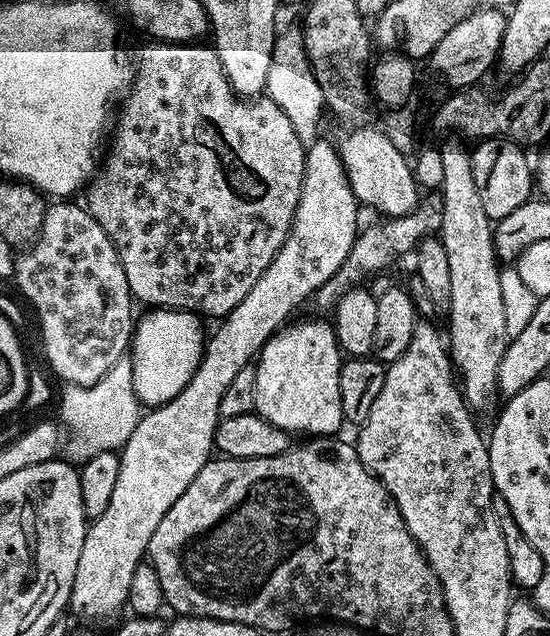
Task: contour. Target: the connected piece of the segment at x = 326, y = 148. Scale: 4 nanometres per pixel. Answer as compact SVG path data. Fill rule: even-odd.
M317 138L307 145L304 154L304 181L300 204L296 207L296 217L292 220L292 231L288 240L278 250L274 262L266 266L262 278L254 282L254 290L234 306L234 310L219 321L220 329L207 337L204 345L204 356L200 360L198 370L190 378L190 382L170 402L155 405L145 411L134 426L134 434L124 447L119 449L120 469L118 483L114 486L114 495L110 503L97 520L87 525L82 542L82 554L78 554L78 566L74 570L74 586L68 599L70 612L80 620L108 620L116 616L128 603L130 578L134 578L134 570L145 559L150 538L154 538L154 530L158 530L158 522L166 518L166 510L182 498L186 486L194 482L194 478L213 459L216 443L216 427L220 425L220 407L222 394L230 387L230 382L242 370L242 366L253 363L264 349L264 343L281 328L289 323L288 315L299 304L311 301L324 283L330 282L338 273L339 268L350 254L351 247L361 227L361 205L350 186L350 178L344 169L339 147L323 138Z

